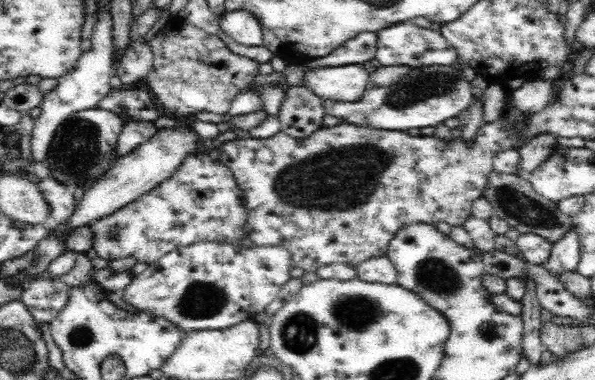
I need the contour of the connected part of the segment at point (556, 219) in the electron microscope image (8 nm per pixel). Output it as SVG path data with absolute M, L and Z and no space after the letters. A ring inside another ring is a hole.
M493 170L488 175L482 197L489 201L493 216L506 221L509 229L516 229L519 235L535 233L552 244L558 241L574 222L574 218L559 212L557 202L548 201L538 195L526 176L500 174Z

